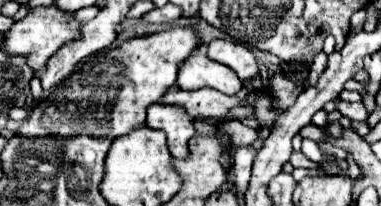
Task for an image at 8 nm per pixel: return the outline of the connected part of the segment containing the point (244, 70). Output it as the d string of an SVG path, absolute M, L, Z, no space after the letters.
M212 40L208 46L208 56L234 68L240 80L254 80L260 74L254 54L244 44L236 44L232 40Z

